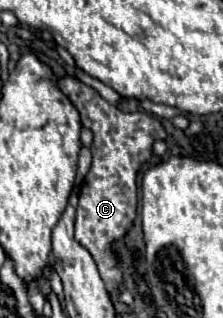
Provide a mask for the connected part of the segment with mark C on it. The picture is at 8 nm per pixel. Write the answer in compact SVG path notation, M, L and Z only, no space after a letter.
M72 75L60 77L58 89L78 109L82 127L88 127L94 133L94 141L90 147L92 165L80 187L74 237L80 245L84 245L90 251L90 255L98 263L106 289L116 291L122 283L122 271L110 247L114 241L120 241L132 227L138 203L138 187L136 187L138 171L152 157L154 133L156 139L166 139L166 131L154 115L146 111L124 113L118 107L104 101L92 87L84 85Z

